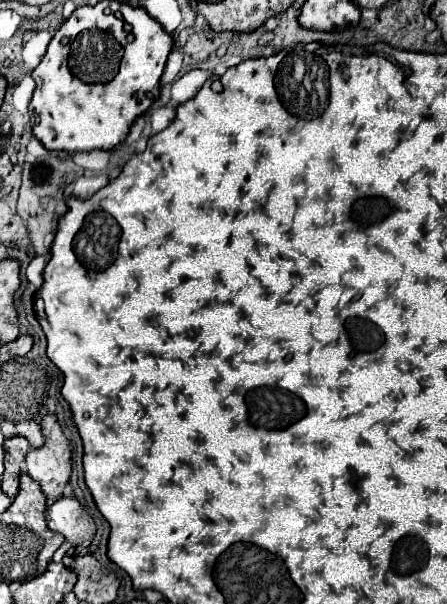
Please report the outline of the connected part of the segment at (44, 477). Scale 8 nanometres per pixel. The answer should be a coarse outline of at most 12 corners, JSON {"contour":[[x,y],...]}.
{"contour":[[52,415],[42,421],[46,443],[26,455],[28,475],[48,503],[70,479],[70,443]]}

